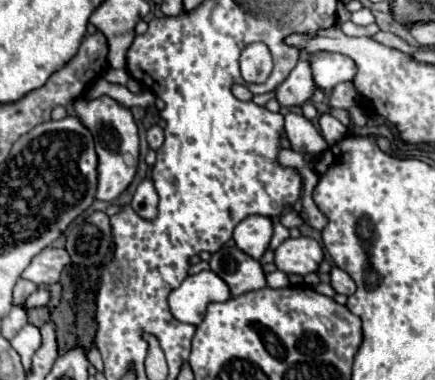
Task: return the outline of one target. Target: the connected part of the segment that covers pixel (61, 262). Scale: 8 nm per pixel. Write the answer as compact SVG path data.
M45 247L31 259L21 277L33 281L35 285L53 285L61 281L61 273L67 265L71 265L71 259L65 249Z

